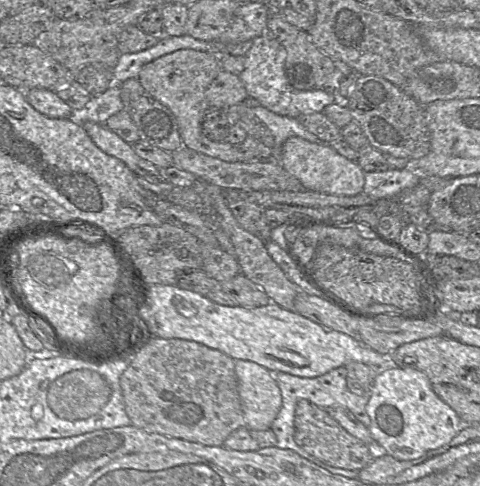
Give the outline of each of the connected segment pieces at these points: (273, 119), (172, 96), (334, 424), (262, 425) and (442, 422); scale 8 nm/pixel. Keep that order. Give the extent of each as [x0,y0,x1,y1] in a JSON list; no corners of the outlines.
[[254,106,323,162],[138,49,241,162],[294,399,372,470],[234,359,282,430],[366,367,464,460]]

